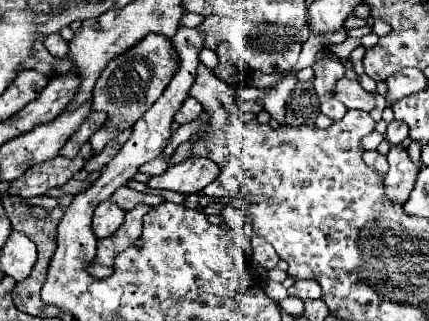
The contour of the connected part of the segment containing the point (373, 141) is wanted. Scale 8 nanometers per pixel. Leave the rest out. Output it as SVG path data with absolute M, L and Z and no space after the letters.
M373 131L368 136L364 137L360 143L365 151L376 150L378 145L382 142L383 139L384 139L383 134L377 131Z

